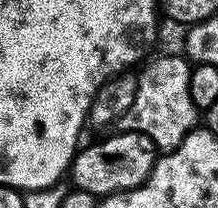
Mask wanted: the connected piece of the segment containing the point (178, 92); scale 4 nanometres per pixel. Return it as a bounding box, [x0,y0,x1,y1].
[121,53,200,152]

